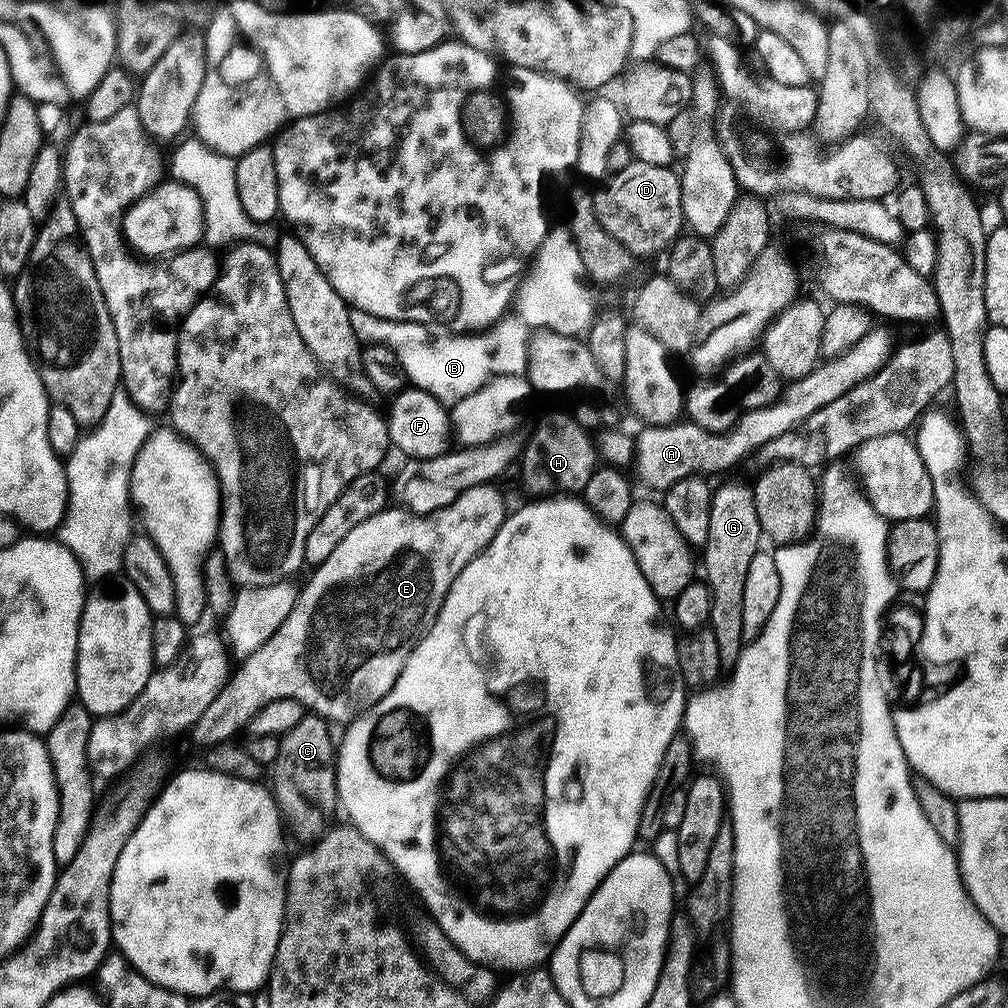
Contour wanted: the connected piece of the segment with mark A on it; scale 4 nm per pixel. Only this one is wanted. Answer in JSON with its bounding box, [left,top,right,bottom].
[634,326,893,494]

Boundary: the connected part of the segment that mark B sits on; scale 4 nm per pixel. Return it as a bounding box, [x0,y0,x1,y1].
[408,311,536,402]

